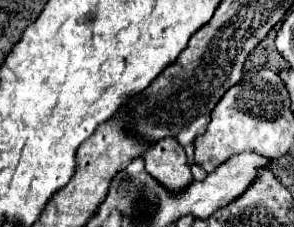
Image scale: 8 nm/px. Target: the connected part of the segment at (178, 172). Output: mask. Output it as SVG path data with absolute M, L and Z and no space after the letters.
M176 138L154 142L148 152L144 152L144 160L146 170L168 190L180 190L192 182L186 152Z

